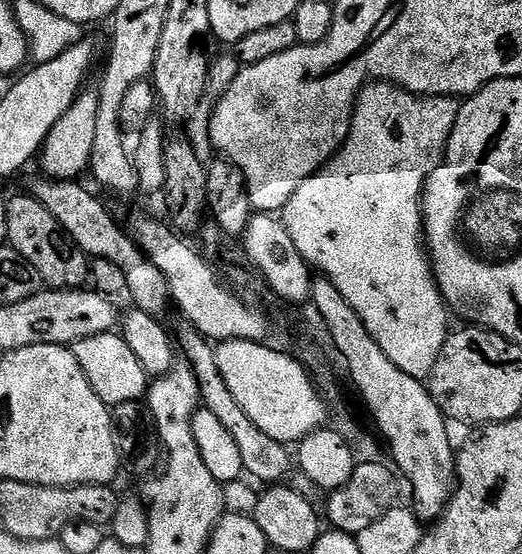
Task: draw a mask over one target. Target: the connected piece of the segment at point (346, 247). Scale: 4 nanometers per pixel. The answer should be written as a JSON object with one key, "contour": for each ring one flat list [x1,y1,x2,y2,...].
{"contour":[[371,81,362,87,354,103,354,119,350,122,347,142,321,170,292,192,288,204,280,211,288,236,292,236,296,248,300,248,300,256,304,256,315,271,322,270,318,272,340,288,340,296,352,304,372,340,380,344,384,356,388,356,400,372,423,380,429,379,436,368,436,360,446,343,448,307,434,278,424,241,422,195,426,193,431,172,446,155,459,105,459,99,444,94,413,94,389,82]]}

